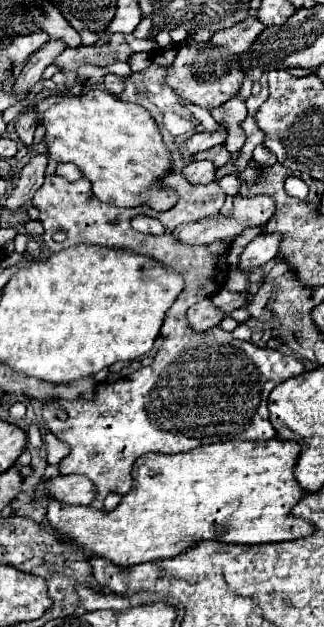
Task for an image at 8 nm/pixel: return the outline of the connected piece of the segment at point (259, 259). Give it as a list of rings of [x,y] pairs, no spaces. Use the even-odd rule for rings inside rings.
[[[262,234],[262,236],[256,236],[246,246],[246,250],[242,252],[242,258],[240,258],[240,266],[238,268],[240,270],[252,270],[256,266],[264,266],[268,260],[272,260],[278,254],[280,242],[282,242],[282,236],[278,236],[278,234]]]

